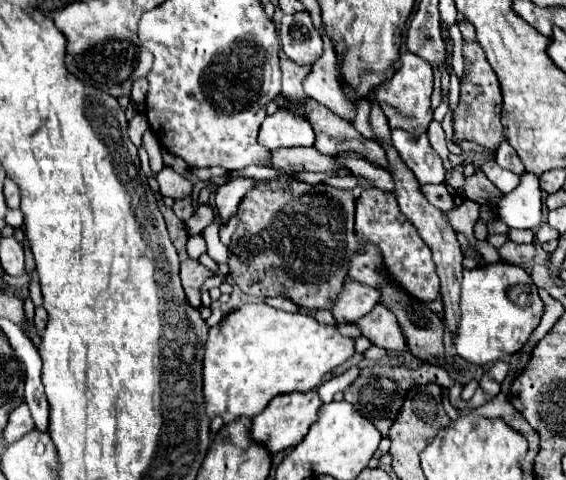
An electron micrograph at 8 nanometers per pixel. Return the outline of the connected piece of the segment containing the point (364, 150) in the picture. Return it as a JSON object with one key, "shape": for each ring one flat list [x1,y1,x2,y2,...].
{"shape":[[308,100,306,104,296,106,294,110,308,118,308,122,312,124,316,134,314,148,318,148,320,152,330,156,336,156,340,152,358,152,372,164,388,170,384,148,376,140,364,138,348,120,342,120,316,100]]}

